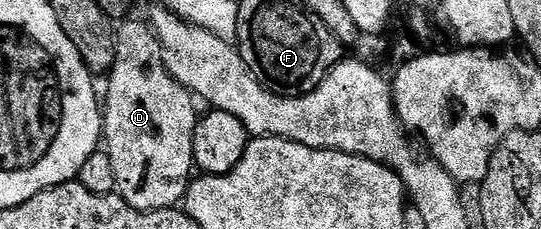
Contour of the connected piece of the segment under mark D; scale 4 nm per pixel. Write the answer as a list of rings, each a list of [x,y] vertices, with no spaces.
[[[131,20],[118,25],[115,64],[109,79],[101,108],[102,139],[112,159],[117,195],[139,212],[175,208],[178,200],[180,203],[188,195],[192,183],[197,113],[191,101],[192,93],[169,74],[159,39],[144,21],[142,24]]]

